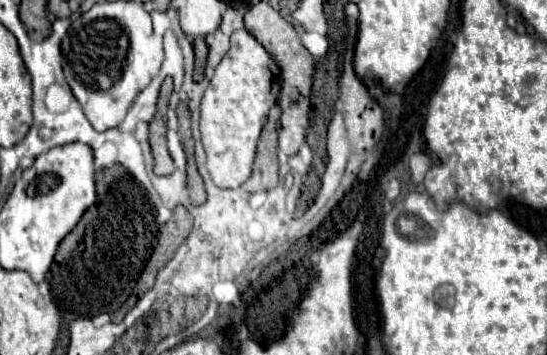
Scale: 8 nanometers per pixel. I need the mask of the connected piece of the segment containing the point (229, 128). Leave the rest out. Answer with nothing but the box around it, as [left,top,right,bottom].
[200,29,280,189]

